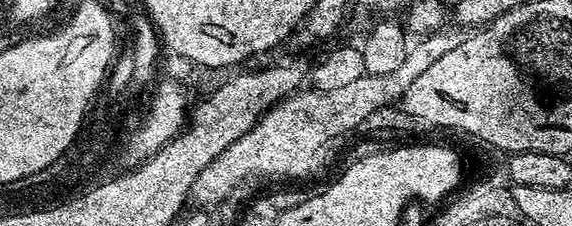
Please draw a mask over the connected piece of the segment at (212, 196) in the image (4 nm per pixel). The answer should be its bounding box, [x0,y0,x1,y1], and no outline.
[191,27,467,207]

